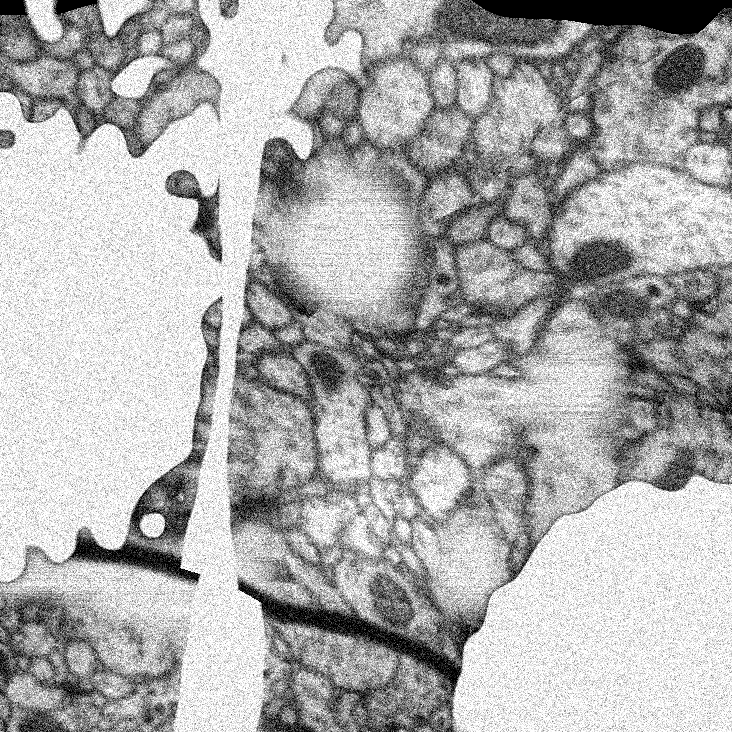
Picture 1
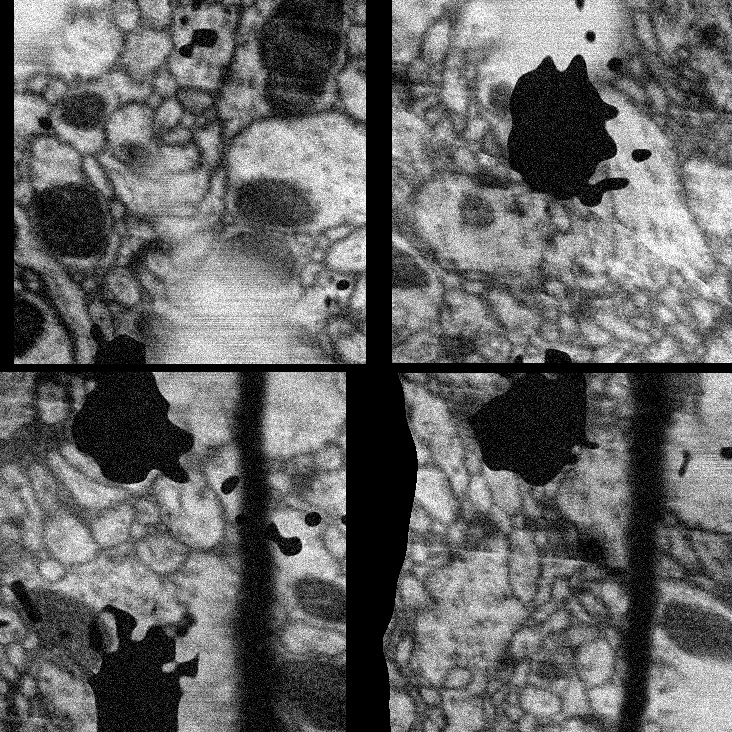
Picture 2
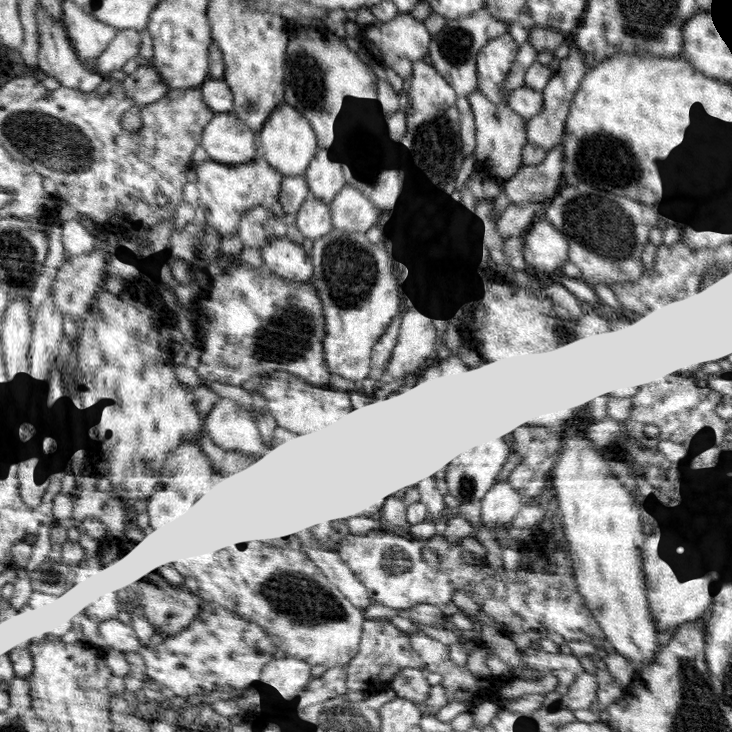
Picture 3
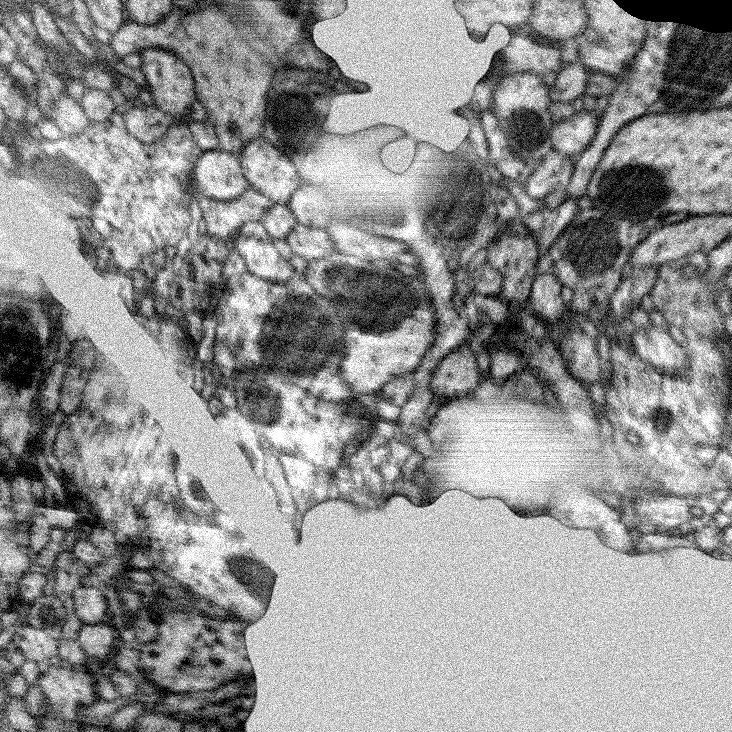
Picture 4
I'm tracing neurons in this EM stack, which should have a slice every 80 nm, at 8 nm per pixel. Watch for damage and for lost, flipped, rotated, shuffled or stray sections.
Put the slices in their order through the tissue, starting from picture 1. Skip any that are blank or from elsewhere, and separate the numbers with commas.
1, 3, 2, 4

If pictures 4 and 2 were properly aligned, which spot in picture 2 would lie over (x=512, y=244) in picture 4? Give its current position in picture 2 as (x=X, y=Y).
(x=150, y=258)

